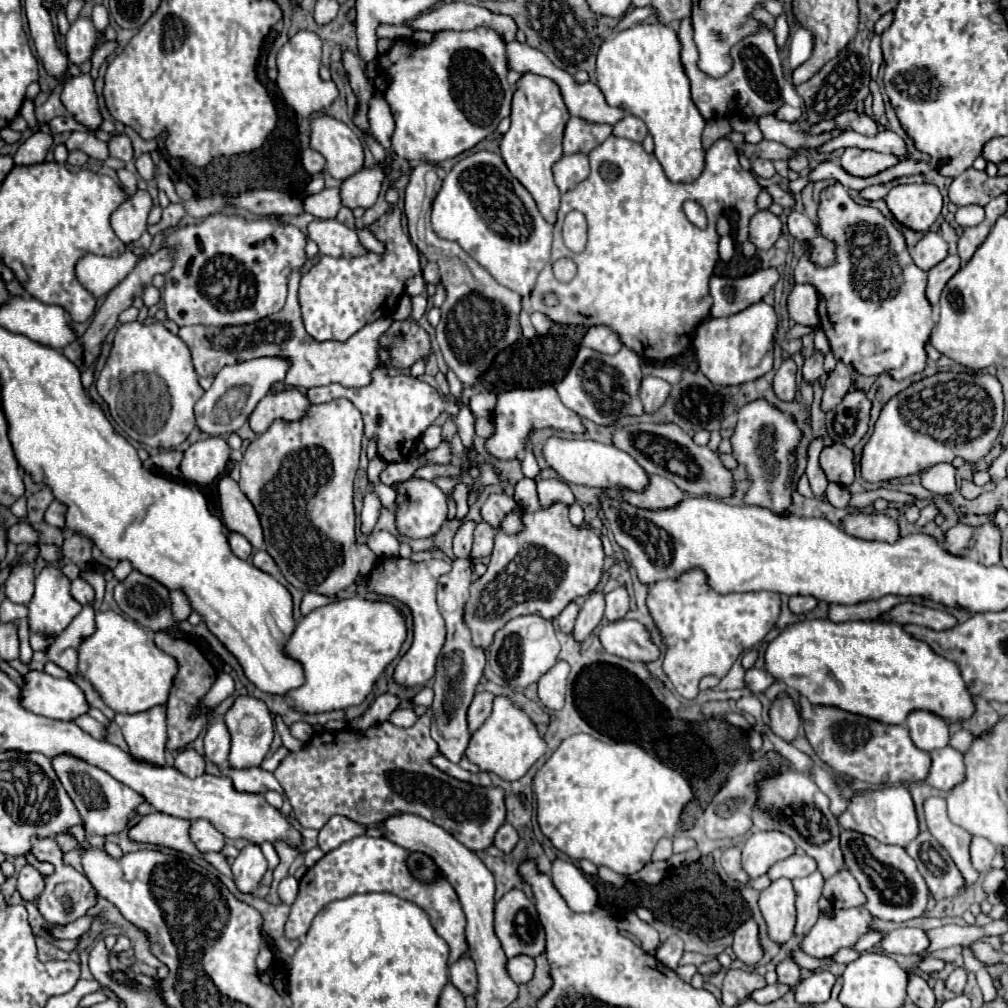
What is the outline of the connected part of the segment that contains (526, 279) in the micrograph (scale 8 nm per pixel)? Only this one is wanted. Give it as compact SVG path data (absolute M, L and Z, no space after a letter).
M492 151L468 155L452 167L432 205L432 229L438 237L456 241L500 285L518 295L532 291L538 273L550 261L554 225L544 221L532 195Z

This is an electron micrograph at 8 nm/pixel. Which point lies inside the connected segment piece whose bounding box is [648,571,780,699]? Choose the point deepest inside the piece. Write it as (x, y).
(705, 632)

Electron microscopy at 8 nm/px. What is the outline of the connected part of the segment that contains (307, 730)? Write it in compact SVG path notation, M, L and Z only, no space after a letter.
M296 721L294 725L290 725L290 733L296 737L296 739L300 739L300 741L310 741L312 739L312 735L314 735L314 731L312 731L312 727L308 725L308 723L304 723L304 721Z

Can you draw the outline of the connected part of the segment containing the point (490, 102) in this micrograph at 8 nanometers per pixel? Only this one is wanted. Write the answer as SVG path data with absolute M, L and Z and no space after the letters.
M488 27L472 31L438 31L426 47L416 47L412 41L396 41L390 53L380 57L380 71L392 79L384 97L396 121L392 149L402 159L440 163L456 157L490 137L498 129L498 123L510 115L512 87L506 81L506 49L502 37Z

